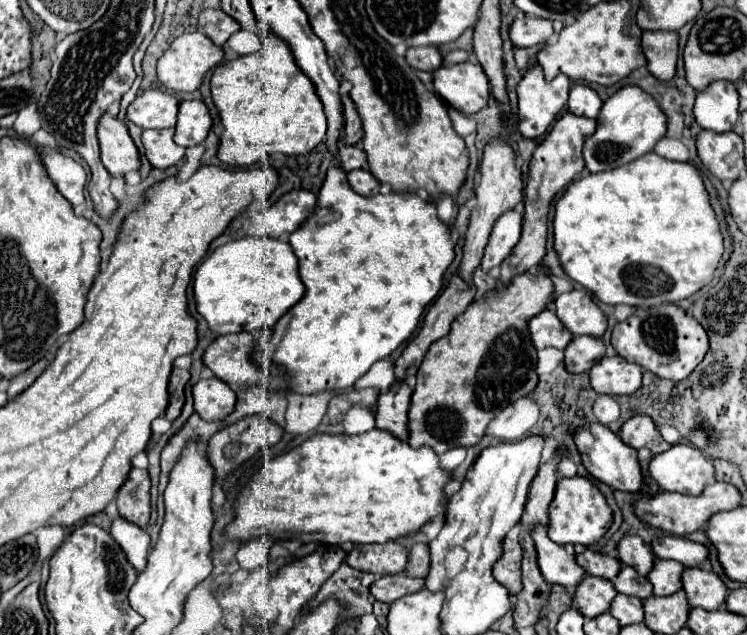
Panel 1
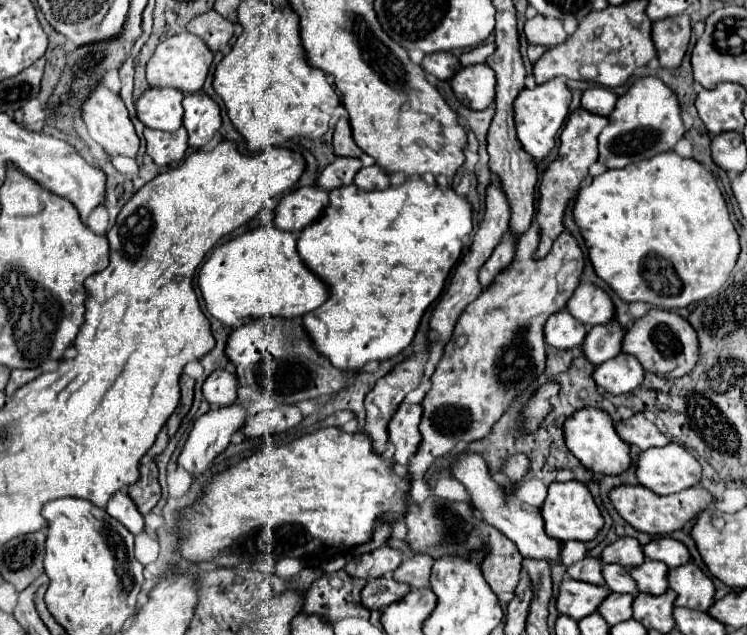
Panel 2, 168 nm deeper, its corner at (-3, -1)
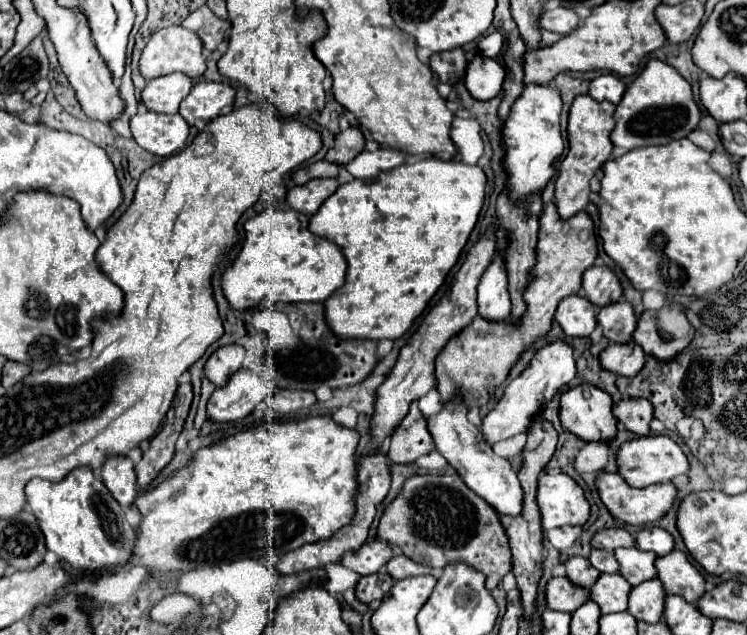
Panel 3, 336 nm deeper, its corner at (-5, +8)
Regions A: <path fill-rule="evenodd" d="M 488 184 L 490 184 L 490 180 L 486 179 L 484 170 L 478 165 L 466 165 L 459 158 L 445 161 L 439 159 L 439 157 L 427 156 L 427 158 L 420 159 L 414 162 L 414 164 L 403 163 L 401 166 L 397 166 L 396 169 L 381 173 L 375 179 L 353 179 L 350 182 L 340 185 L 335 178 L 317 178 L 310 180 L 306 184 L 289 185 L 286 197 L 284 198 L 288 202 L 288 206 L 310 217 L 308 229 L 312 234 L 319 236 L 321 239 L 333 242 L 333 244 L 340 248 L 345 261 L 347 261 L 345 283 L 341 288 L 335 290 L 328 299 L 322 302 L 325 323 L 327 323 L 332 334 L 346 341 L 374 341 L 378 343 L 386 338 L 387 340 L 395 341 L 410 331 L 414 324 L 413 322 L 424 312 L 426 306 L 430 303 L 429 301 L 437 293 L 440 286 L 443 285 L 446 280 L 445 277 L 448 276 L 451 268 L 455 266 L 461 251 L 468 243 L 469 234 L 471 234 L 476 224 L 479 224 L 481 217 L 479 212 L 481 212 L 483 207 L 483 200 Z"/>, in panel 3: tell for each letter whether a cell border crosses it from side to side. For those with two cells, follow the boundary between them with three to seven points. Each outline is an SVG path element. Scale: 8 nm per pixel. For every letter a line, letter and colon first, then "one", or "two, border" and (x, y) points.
A: two, border (339, 184), (334, 192), (320, 204), (310, 217)

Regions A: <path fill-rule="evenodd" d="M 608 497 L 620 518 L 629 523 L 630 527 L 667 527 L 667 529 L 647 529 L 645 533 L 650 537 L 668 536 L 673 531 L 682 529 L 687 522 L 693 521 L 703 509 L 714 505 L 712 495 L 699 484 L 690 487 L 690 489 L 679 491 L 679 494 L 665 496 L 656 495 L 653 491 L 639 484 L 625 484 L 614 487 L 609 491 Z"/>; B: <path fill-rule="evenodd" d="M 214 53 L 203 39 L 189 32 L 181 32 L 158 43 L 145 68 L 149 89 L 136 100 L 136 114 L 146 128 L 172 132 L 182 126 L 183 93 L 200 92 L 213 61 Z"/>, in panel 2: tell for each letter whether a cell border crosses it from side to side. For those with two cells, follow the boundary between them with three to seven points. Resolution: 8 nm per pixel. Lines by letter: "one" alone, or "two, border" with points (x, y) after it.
A: one
B: two, border (150, 88), (152, 86), (173, 86), (182, 93)

